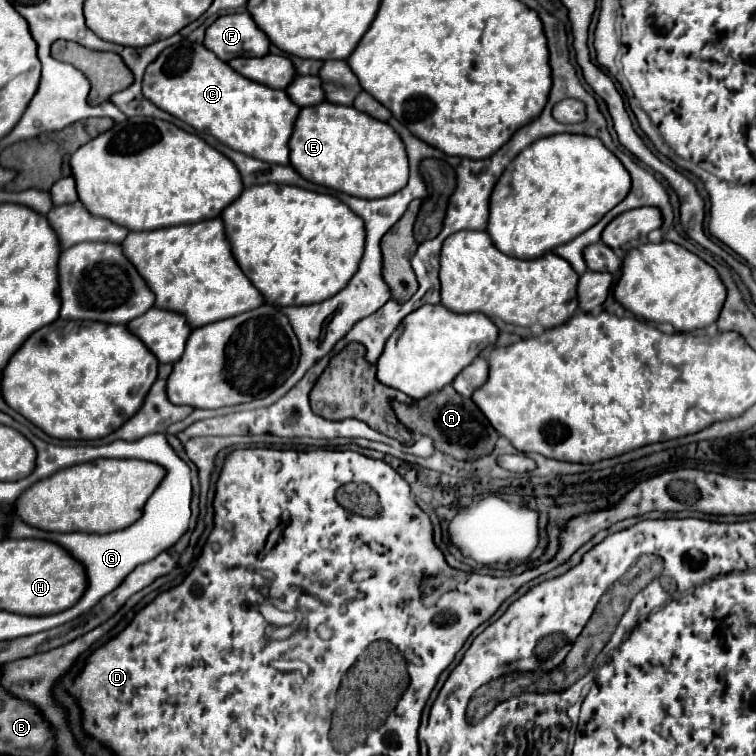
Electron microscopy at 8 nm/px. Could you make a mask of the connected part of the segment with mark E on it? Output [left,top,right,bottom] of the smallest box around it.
[290,102,408,198]

